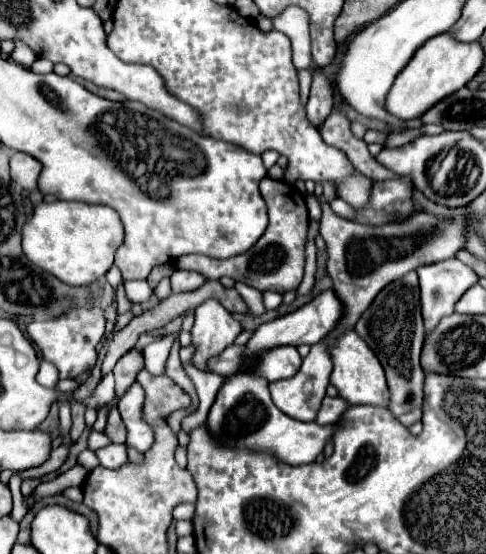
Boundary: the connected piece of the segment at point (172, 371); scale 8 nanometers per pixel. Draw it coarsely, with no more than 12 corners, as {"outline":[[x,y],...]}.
{"outline":[[177,336],[166,362],[165,374],[189,394],[194,411],[199,399],[179,357]]}

